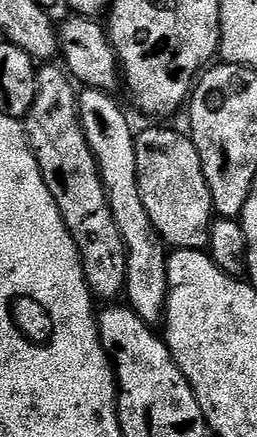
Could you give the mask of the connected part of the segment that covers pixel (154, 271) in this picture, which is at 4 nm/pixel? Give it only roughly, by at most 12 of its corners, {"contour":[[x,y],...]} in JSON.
{"contour":[[106,90],[81,126],[125,248],[124,296],[148,325],[169,298],[165,240],[135,163],[135,129]]}

